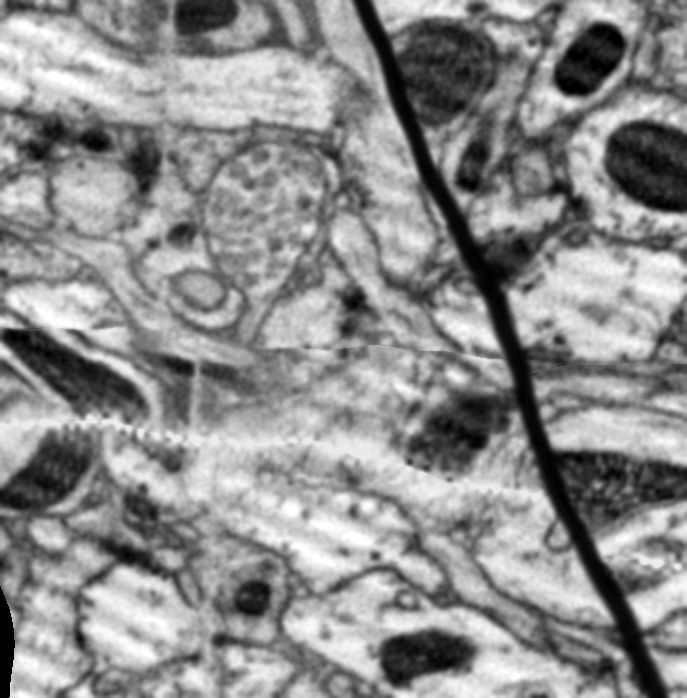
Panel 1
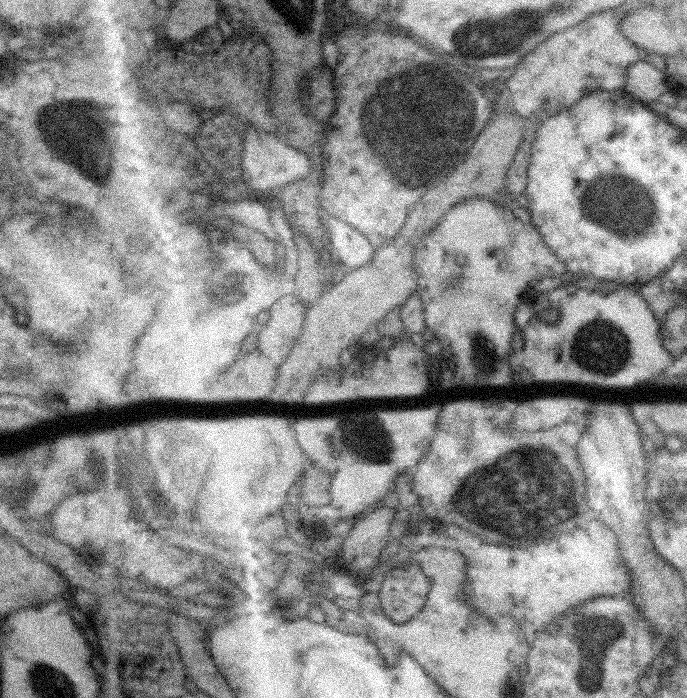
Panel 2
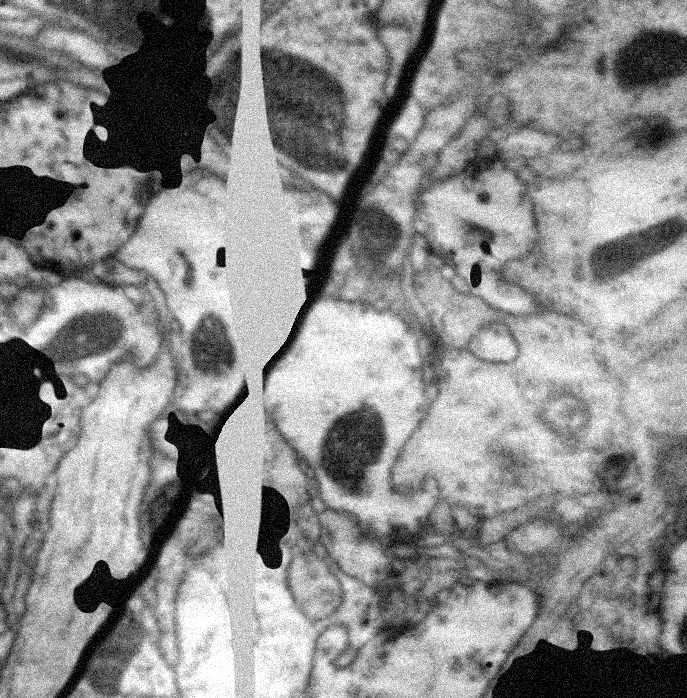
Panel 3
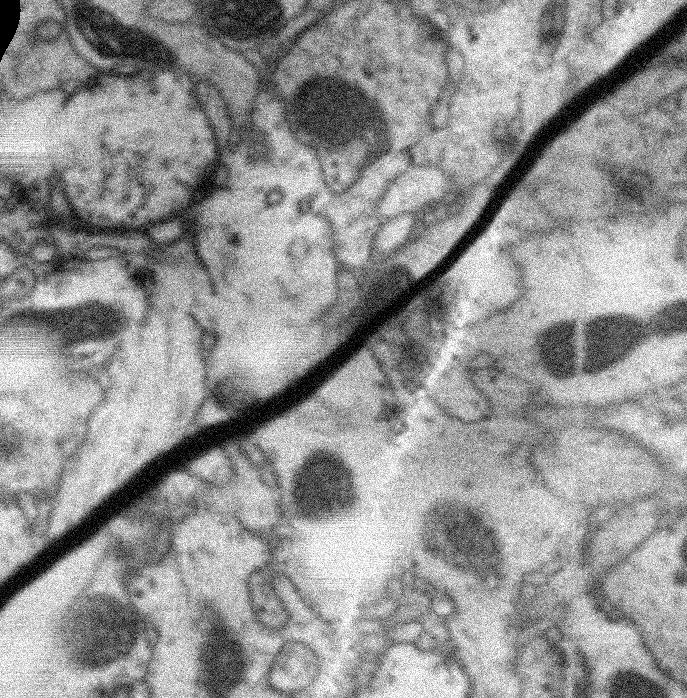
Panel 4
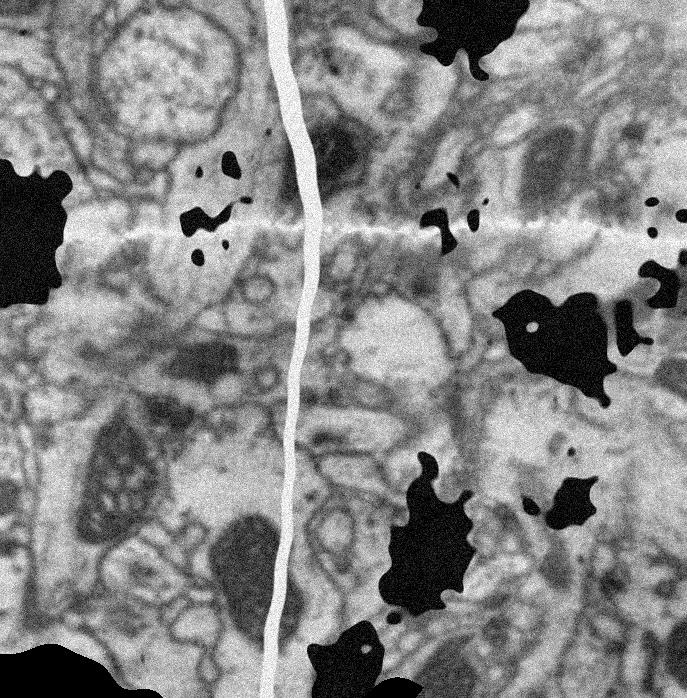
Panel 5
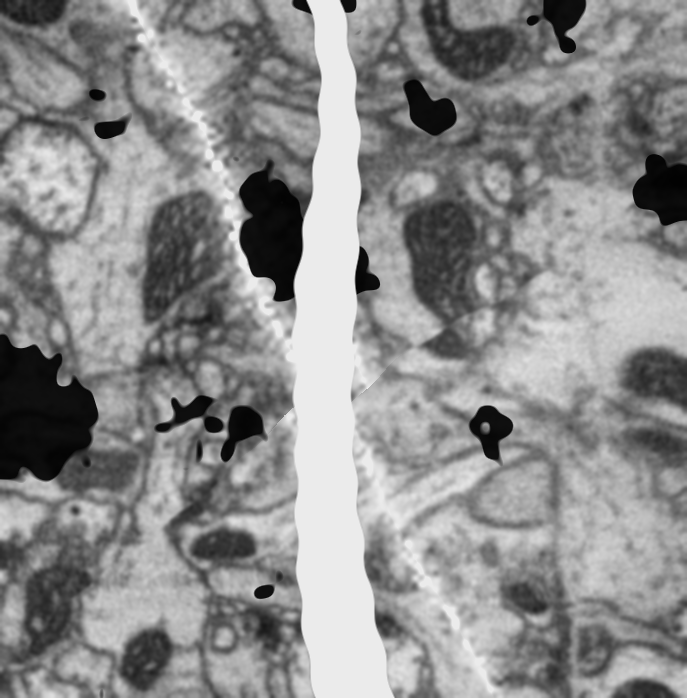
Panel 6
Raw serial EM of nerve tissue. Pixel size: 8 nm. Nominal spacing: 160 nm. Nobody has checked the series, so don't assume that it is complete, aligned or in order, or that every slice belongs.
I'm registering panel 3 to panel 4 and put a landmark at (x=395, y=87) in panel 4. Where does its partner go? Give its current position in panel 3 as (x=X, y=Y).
(x=340, y=67)

